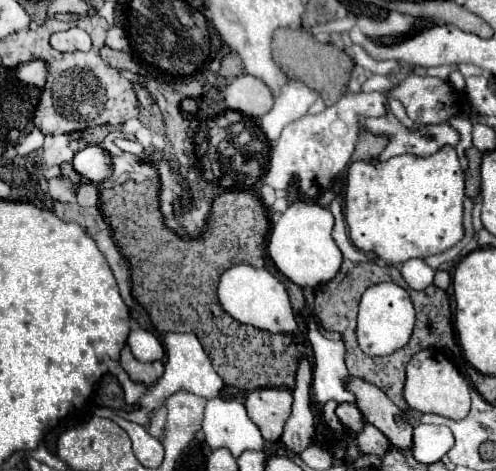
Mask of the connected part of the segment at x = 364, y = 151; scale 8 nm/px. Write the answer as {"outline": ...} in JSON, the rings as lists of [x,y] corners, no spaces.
{"outline":[[[361,129],[359,133],[359,139],[357,139],[357,145],[355,145],[355,153],[351,157],[351,161],[371,161],[375,157],[379,157],[379,153],[385,149],[385,145],[389,143],[389,137],[387,135],[375,135],[371,133],[369,129]]]}

